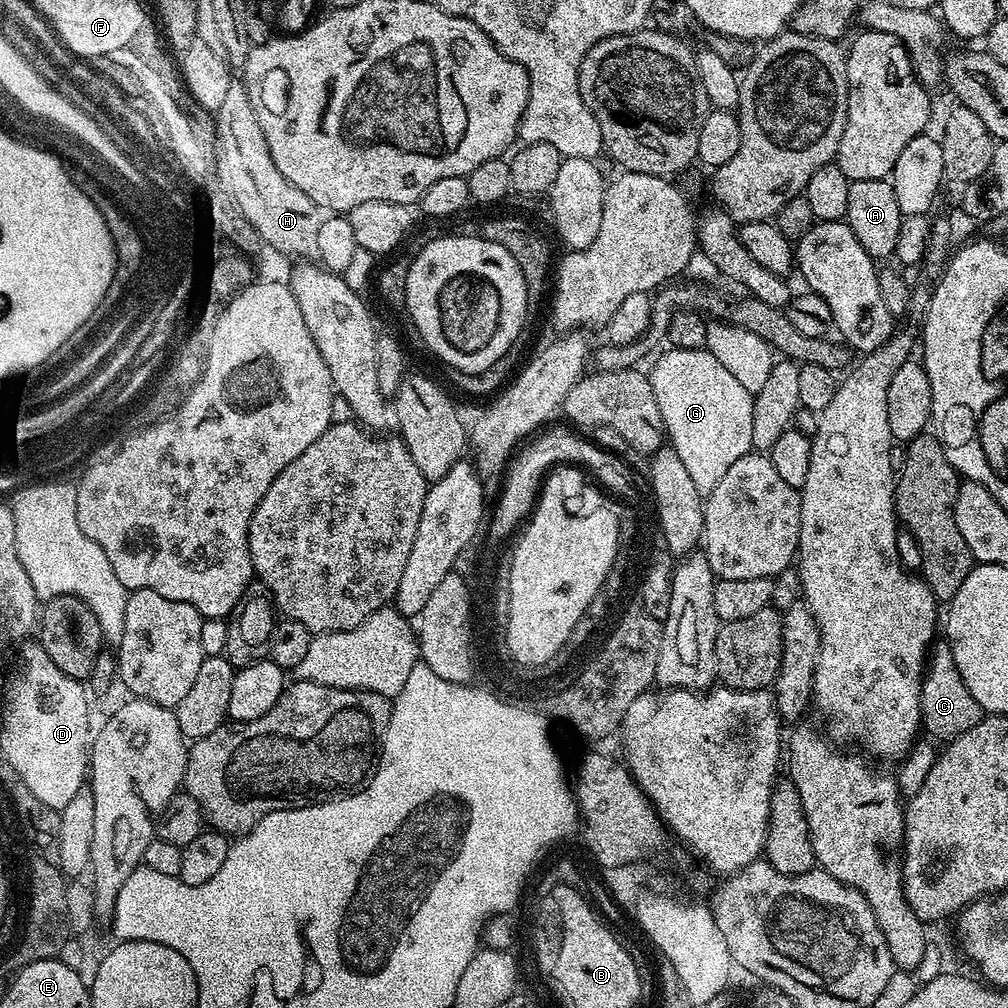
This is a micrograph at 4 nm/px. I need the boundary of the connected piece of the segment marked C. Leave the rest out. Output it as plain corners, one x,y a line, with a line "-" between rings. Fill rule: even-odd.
937,643
926,661
924,681
920,687
920,723
923,731
937,736
932,737
937,741
947,742
966,734
966,730
974,730
985,715
978,702
974,702
974,694
966,690
966,682
962,682
962,674
958,674
958,666
954,666
954,654
947,643

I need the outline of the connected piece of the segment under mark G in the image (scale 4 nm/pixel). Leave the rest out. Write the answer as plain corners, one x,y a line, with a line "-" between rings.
669,347
667,351
661,351
655,357
656,365
653,366
652,372
650,371
654,398
662,414
664,431
670,441
670,447
678,454
682,466
686,466
697,490
707,494
714,490
714,486
718,486
719,480
726,475
726,470
730,470
730,466
734,466
738,458
753,451
754,394
746,390
746,386
738,383
726,371
726,366
722,366
722,362
718,362
718,358
714,358
714,354
710,354
705,347
698,349

